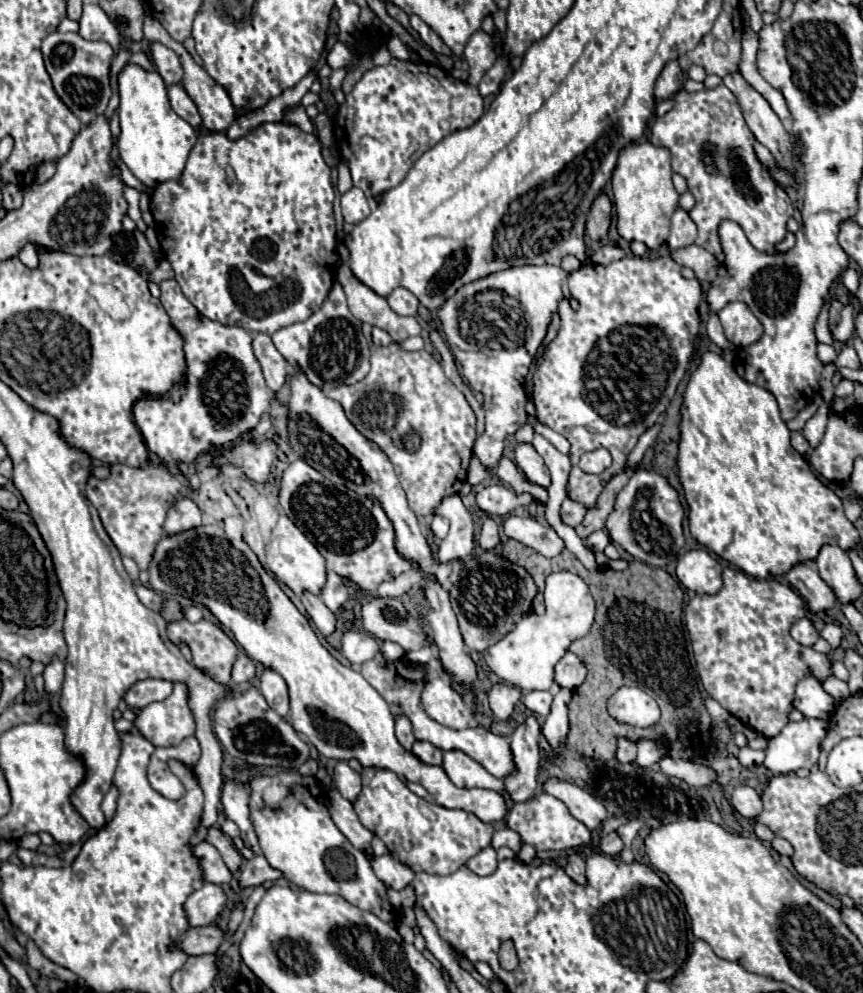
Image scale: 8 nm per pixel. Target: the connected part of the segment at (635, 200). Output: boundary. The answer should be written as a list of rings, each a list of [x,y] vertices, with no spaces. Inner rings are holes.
[[[650,142],[628,144],[618,156],[618,164],[612,174],[612,190],[618,234],[628,242],[638,240],[644,242],[648,250],[658,250],[668,238],[670,216],[678,208],[678,192],[672,184],[670,152],[666,148],[656,148]]]

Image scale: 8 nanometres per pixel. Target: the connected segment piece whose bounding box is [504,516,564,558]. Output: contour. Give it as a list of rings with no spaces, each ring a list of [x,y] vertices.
[[[510,516],[504,522],[504,534],[508,538],[514,538],[514,540],[534,548],[536,552],[540,552],[546,558],[554,558],[556,554],[560,554],[564,550],[562,538],[550,526],[542,526],[534,518]]]

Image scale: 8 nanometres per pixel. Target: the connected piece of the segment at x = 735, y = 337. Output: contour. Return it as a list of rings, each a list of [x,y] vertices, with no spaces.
[[[744,302],[726,304],[718,312],[718,318],[722,322],[726,338],[740,348],[750,346],[752,342],[760,340],[760,336],[764,332],[760,320],[752,314],[752,310],[748,310],[748,306]]]

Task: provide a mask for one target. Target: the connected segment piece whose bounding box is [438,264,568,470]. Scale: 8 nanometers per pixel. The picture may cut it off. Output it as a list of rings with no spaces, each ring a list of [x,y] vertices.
[[[550,264],[518,266],[462,286],[438,310],[442,334],[449,344],[459,373],[472,390],[482,392],[484,396],[486,432],[476,440],[474,454],[480,458],[482,466],[488,466],[488,470],[492,470],[492,466],[496,466],[496,462],[502,458],[506,436],[516,434],[516,430],[524,426],[524,422],[528,422],[528,414],[524,410],[526,404],[524,378],[536,356],[538,346],[546,336],[550,320],[558,310],[560,298],[566,296],[566,288],[568,288],[568,272],[564,272],[560,266],[550,266]]]

